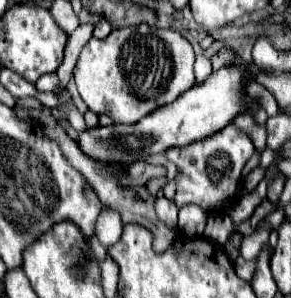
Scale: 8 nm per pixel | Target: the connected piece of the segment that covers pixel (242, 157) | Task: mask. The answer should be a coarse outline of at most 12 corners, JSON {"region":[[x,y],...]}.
{"region":[[234,125],[170,147],[176,205],[212,213],[238,191],[254,145]]}

